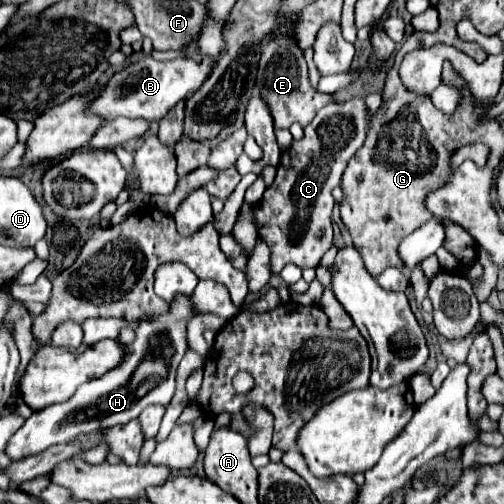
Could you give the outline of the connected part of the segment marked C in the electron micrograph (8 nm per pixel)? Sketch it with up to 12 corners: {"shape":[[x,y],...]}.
{"shape":[[363,99],[325,105],[253,207],[273,273],[331,249]]}

